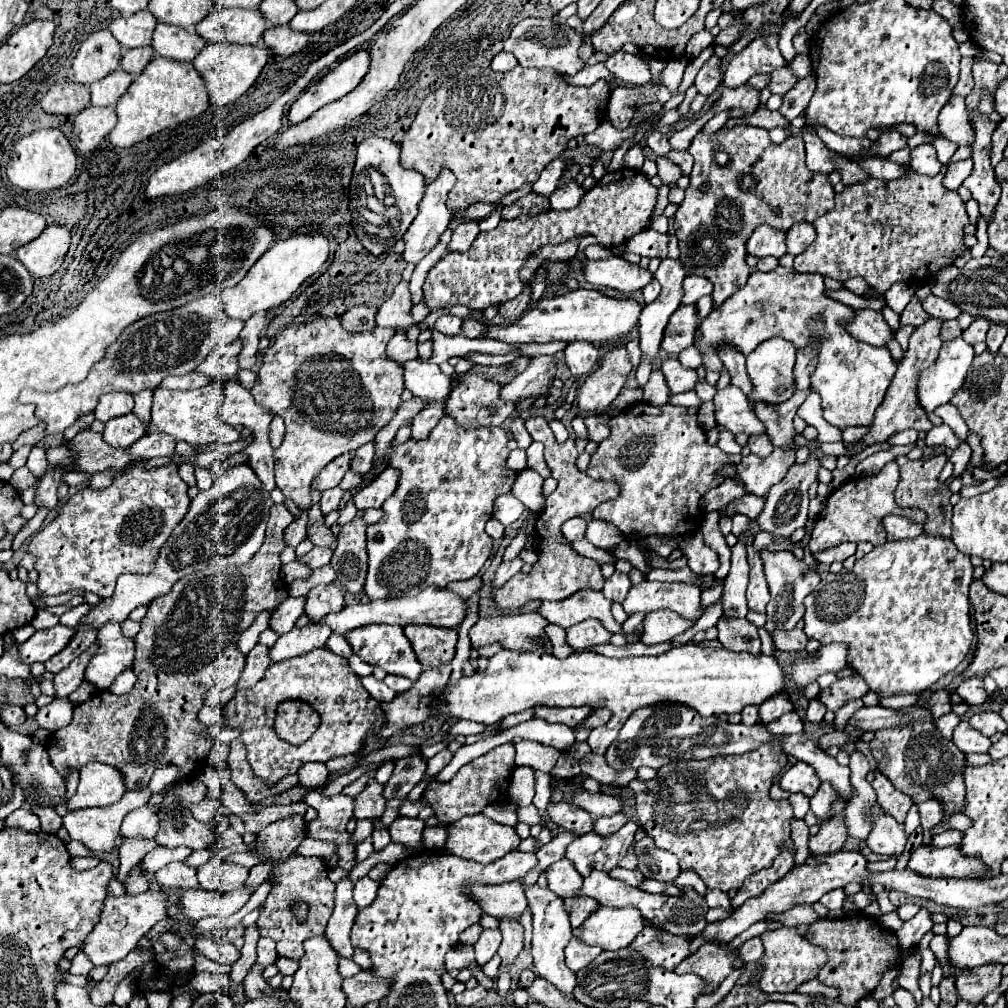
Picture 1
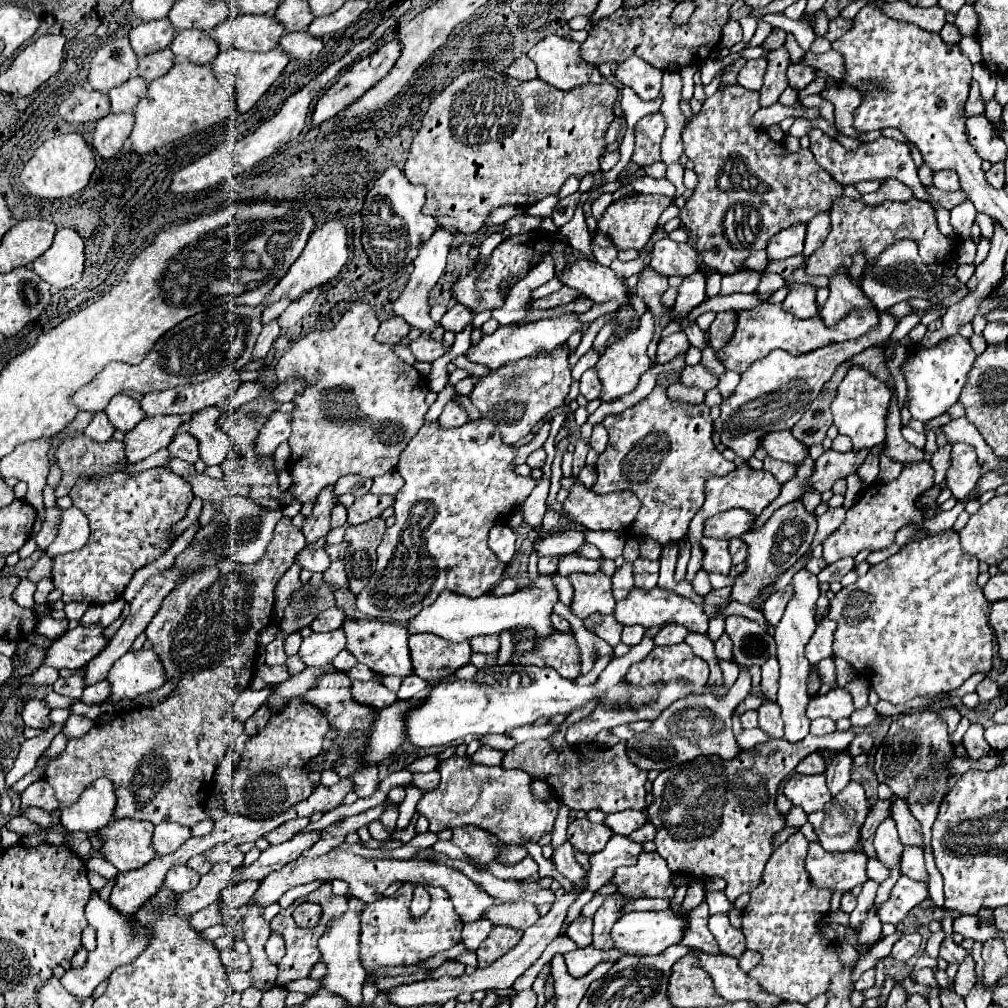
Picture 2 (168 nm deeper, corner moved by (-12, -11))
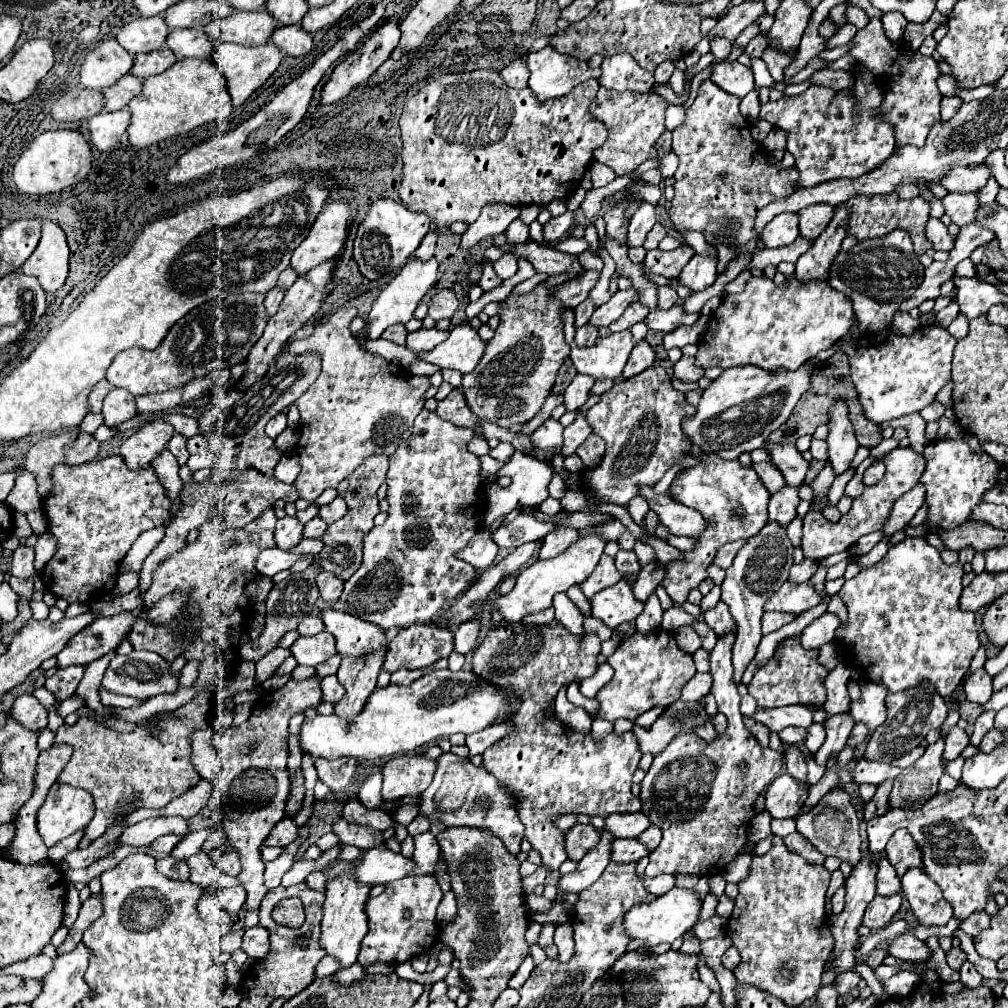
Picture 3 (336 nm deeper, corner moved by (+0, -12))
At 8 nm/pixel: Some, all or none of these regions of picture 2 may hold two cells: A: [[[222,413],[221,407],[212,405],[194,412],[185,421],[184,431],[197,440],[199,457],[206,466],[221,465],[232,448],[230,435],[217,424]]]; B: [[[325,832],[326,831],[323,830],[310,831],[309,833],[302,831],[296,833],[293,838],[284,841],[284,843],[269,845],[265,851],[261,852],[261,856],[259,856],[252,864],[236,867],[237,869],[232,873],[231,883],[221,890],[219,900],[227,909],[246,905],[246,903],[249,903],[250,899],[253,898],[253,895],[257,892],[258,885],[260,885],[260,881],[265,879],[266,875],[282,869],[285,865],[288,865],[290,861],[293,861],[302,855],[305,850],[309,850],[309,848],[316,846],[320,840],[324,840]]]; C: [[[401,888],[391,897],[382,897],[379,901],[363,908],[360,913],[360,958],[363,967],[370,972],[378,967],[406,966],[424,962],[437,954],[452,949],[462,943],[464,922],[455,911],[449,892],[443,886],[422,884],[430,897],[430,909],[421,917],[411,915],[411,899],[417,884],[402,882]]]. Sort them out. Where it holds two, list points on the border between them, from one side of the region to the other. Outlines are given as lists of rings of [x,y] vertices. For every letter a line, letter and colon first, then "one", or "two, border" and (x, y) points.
A: one
B: two, border (259, 882), (241, 881), (231, 883)
C: one

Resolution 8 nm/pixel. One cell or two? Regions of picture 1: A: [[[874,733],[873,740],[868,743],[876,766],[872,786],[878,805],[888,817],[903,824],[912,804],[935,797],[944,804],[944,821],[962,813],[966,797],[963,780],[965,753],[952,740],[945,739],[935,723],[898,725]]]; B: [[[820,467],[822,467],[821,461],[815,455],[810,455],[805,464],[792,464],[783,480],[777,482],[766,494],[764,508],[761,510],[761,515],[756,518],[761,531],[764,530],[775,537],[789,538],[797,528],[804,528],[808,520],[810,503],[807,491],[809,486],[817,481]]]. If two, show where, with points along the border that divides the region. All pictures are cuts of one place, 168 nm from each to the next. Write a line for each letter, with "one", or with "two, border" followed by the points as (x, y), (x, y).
A: two, border (876, 769), (899, 790), (906, 793), (913, 803)
B: one

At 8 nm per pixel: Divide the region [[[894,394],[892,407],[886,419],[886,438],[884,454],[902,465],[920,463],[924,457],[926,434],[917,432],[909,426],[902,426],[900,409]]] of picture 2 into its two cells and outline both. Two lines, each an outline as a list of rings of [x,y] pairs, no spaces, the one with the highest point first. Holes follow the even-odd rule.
[[[894,394],[892,407],[886,419],[886,438],[884,454],[902,465],[920,463],[924,457],[922,450],[912,447],[902,435],[900,409],[897,406],[897,395]]]
[[[902,426],[902,435],[906,441],[910,443],[912,447],[922,450],[926,444],[926,434],[917,432],[909,426]]]

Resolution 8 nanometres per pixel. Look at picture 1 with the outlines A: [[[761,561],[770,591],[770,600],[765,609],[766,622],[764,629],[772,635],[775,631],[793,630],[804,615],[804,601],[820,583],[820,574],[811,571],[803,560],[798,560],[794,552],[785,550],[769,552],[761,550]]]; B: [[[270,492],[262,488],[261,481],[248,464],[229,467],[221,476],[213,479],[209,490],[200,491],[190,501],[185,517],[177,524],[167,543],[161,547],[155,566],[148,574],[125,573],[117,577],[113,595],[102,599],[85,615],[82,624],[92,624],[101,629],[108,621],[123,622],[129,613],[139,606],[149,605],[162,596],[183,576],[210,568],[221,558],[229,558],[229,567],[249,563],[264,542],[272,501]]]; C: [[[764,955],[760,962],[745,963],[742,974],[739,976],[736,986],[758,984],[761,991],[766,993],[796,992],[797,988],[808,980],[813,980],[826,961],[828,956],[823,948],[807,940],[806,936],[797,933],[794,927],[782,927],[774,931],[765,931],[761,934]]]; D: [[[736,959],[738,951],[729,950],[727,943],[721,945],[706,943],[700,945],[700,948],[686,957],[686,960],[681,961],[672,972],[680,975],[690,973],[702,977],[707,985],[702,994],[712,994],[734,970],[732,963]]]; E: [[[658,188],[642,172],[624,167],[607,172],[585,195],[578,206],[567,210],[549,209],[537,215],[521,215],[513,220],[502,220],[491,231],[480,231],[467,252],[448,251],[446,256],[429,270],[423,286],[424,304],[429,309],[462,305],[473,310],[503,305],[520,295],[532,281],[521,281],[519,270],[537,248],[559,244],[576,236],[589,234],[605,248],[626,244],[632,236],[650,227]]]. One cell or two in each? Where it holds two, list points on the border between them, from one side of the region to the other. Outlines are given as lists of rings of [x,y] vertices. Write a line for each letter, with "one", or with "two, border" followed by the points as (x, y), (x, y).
A: one
B: one
C: one
D: one
E: one

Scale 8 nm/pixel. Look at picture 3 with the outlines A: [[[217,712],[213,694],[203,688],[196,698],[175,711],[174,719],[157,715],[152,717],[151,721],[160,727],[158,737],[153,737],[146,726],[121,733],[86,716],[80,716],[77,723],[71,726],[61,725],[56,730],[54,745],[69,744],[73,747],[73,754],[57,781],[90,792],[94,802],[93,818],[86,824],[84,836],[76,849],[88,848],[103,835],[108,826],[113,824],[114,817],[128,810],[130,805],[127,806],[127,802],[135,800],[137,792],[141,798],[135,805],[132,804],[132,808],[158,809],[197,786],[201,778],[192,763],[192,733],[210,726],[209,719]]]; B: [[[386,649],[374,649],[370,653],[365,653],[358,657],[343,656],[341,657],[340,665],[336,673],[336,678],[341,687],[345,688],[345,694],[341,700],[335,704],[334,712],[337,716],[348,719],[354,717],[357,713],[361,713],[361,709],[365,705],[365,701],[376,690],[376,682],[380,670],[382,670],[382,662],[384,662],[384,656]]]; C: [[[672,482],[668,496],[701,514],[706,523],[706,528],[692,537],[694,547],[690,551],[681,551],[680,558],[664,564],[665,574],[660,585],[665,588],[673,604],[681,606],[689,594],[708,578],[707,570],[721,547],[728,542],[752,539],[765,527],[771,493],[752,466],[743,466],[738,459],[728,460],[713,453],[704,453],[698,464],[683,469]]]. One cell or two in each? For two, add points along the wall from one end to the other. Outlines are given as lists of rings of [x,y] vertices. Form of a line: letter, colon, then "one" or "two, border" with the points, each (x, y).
A: one
B: one
C: one

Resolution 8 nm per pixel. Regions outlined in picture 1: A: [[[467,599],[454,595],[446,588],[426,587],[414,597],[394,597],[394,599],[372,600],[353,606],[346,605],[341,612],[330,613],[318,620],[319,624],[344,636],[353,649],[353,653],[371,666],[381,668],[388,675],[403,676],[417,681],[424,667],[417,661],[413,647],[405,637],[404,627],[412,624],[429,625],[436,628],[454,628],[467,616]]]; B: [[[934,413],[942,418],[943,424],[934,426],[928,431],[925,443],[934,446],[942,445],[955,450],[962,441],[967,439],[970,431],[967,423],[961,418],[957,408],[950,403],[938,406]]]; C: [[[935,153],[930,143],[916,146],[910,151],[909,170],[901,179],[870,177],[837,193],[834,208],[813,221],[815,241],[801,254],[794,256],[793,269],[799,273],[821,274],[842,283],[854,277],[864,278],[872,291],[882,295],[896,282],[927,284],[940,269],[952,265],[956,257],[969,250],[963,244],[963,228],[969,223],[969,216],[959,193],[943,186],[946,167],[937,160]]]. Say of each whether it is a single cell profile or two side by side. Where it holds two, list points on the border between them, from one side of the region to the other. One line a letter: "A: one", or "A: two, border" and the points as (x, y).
A: two, border (403, 627), (391, 623), (366, 623), (363, 626), (355, 627), (343, 635)
B: two, border (943, 423), (953, 432), (962, 440)
C: two, border (944, 167), (934, 175), (925, 175), (911, 168), (909, 169)

